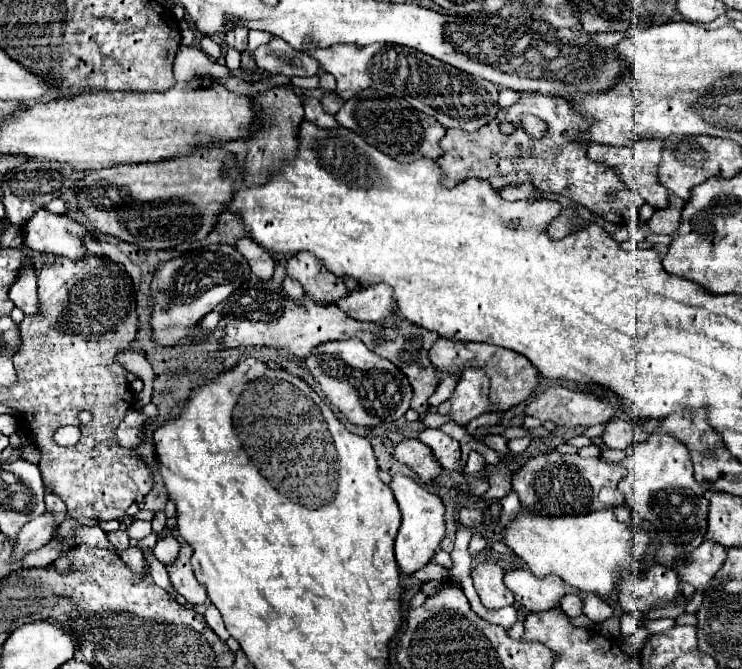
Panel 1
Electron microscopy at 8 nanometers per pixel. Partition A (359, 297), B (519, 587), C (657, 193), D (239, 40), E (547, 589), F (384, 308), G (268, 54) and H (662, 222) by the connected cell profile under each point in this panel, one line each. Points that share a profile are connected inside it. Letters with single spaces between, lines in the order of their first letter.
A F
B E
C
D
G
H

